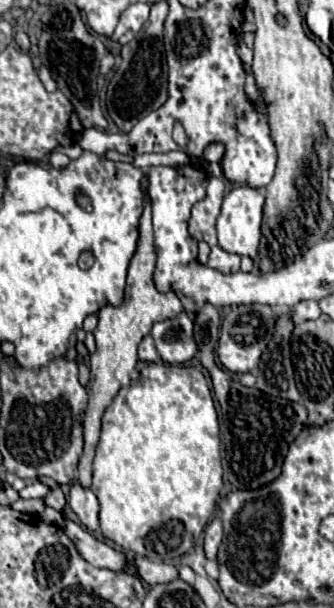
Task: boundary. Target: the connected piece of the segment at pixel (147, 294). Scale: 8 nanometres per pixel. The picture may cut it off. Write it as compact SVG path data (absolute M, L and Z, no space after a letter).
M144 199L144 213L140 217L140 237L138 237L138 247L136 253L128 265L128 283L124 291L124 301L120 307L104 305L98 311L98 327L94 329L96 337L96 351L92 353L90 359L90 381L86 385L90 403L88 411L84 417L84 453L78 463L78 483L84 487L90 487L92 479L92 459L94 459L94 449L100 437L100 425L102 425L102 415L106 407L112 403L116 393L130 383L130 375L138 363L138 343L142 341L144 335L150 333L152 325L164 319L174 319L184 311L182 301L174 291L160 293L154 287L152 275L156 267L156 251L154 251L154 235L152 235L152 217L150 217L150 199Z

